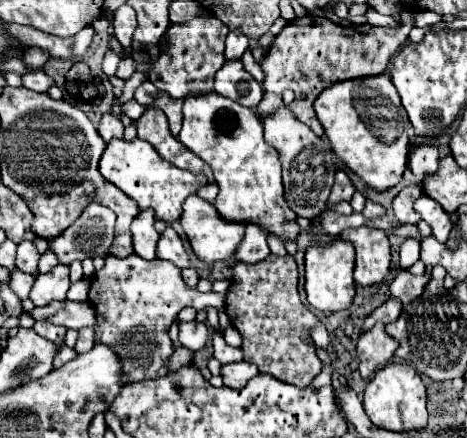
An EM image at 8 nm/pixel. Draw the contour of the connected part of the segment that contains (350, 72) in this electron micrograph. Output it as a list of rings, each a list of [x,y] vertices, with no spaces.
[[[408,10],[400,12],[400,26],[384,28],[373,26],[369,32],[362,34],[354,28],[342,28],[340,24],[328,18],[312,18],[302,16],[286,24],[286,28],[274,38],[272,48],[262,58],[260,66],[264,70],[264,98],[256,108],[258,116],[272,114],[278,106],[282,106],[282,90],[292,88],[296,84],[296,98],[290,102],[290,110],[310,126],[318,136],[322,136],[320,122],[316,120],[316,112],[312,108],[316,96],[334,82],[342,82],[348,78],[374,76],[382,74],[390,62],[390,58],[406,44],[410,30],[414,28],[414,14]]]

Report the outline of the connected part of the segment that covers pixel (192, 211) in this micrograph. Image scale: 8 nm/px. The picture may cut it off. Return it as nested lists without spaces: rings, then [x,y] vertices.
[[[196,194],[186,198],[180,222],[182,222],[182,228],[188,236],[188,240],[190,240],[194,254],[200,260],[204,260],[206,264],[234,256],[234,250],[238,248],[238,242],[242,242],[242,234],[246,230],[246,226],[238,226],[238,222],[222,222],[222,218],[218,218],[218,212],[214,210],[214,204],[198,198]]]

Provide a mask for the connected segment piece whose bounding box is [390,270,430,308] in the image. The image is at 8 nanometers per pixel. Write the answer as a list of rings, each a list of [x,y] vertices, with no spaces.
[[[400,270],[390,284],[390,296],[402,302],[402,308],[406,308],[414,298],[418,298],[418,294],[422,294],[428,280],[430,276],[412,276],[408,270]]]

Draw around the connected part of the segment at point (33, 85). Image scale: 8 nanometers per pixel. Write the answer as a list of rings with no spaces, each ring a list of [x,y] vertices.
[[[30,70],[22,74],[22,86],[34,90],[34,92],[46,92],[52,86],[52,78],[48,78],[42,70]]]

